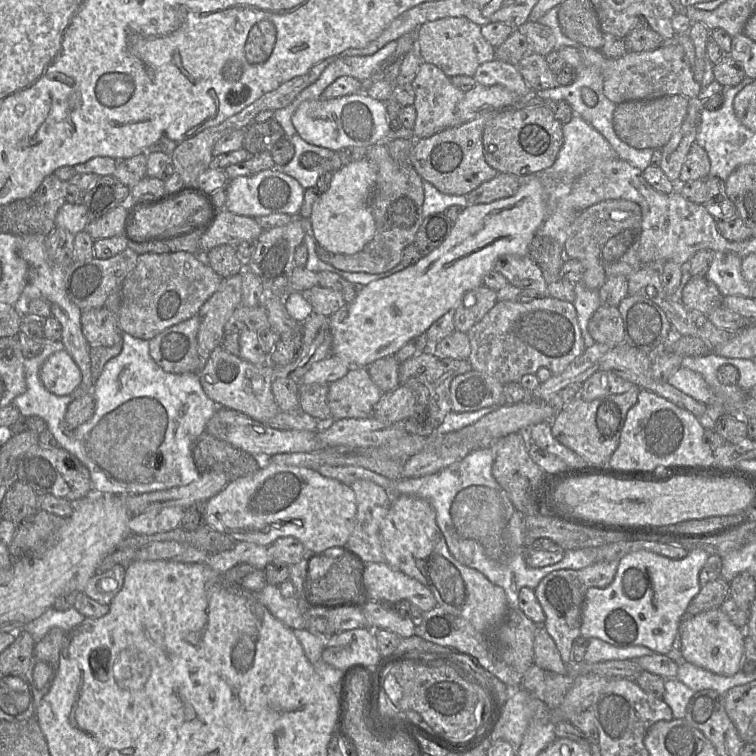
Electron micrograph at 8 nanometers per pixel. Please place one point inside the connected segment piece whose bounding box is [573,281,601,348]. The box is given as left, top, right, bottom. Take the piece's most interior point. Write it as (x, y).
(587, 301)

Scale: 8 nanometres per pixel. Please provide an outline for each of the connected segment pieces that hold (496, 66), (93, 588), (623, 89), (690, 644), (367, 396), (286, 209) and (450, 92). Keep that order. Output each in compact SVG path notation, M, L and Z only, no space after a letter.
M496 58L479 65L473 78L477 85L501 85L522 99L528 99L534 93L524 81L517 66Z
M117 565L103 573L97 573L89 579L83 593L100 604L108 605L121 590L126 569Z
M664 43L661 47L645 52L628 51L618 59L602 63L603 94L613 103L648 101L668 95L684 95L697 100L701 84L694 78L692 68L679 43Z
M720 608L684 617L679 626L678 638L682 656L697 667L722 676L733 676L742 669L744 631L735 626Z
M353 367L342 378L328 385L327 401L332 420L373 417L374 408L384 392L372 381L367 367Z
M275 168L263 170L251 176L229 179L226 184L225 209L240 216L259 217L270 214L299 215L305 189L299 182Z
M422 62L411 85L415 92L413 107L416 119L412 131L416 139L428 138L446 128L457 126L456 108L463 99L464 92L456 88L441 69Z

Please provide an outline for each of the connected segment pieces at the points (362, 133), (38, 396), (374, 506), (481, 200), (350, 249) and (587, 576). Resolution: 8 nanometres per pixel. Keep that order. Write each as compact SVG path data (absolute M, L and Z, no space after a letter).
M365 92L334 99L306 100L293 114L292 124L307 143L334 152L351 146L369 148L386 140L390 132L385 103L369 97Z
M122 333L123 338L123 348L121 352L107 361L104 365L104 368L95 381L92 394L95 399L95 410L93 416L86 421L85 423L76 426L76 427L66 427L64 422L64 415L67 409L67 406L73 401L73 398L70 395L65 396L57 396L51 392L49 392L41 383L39 378L39 370L42 364L47 360L47 358L57 352L59 350L64 349L64 345L61 340L57 341L45 341L43 349L41 353L35 357L30 359L26 359L24 361L25 368L25 380L26 380L26 391L17 396L13 400L13 404L18 408L21 415L24 417L30 416L38 416L42 418L47 426L47 430L55 437L58 442L58 446L65 449L76 458L78 458L82 464L86 466L90 473L90 479L92 483L92 492L94 495L134 495L134 494L142 494L147 492L154 492L160 490L168 490L171 488L176 488L180 486L185 486L190 484L193 481L196 481L200 477L200 473L197 470L194 461L191 455L191 446L204 432L205 426L208 420L213 416L213 414L220 407L217 403L211 400L203 391L203 388L200 384L200 380L198 377L198 373L182 373L182 374L174 374L165 372L161 367L159 367L155 361L152 359L149 353L149 341L143 340L139 338L135 338L128 333Z
M356 480L350 485L355 493L357 514L354 529L345 545L366 563L386 562L380 543L380 525L391 502L387 491L369 480Z
M498 173L493 179L482 183L466 194L467 204L486 204L498 199L511 197L518 191L521 179L513 174Z
M366 158L351 162L333 173L328 190L314 205L310 223L318 245L335 254L355 254L372 240L376 225L370 198L377 179L376 167Z
M619 561L594 562L580 570L555 570L547 574L534 589L545 620L543 628L552 638L562 662L571 662L574 640L580 636L581 610L586 591L591 587L605 588L615 577Z

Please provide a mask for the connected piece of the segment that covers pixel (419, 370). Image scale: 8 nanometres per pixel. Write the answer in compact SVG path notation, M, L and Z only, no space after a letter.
M426 350L400 363L399 384L412 390L416 403L413 412L403 420L403 429L407 434L433 438L436 428L450 412L450 383L456 376L472 369L468 359L440 358L432 350Z

